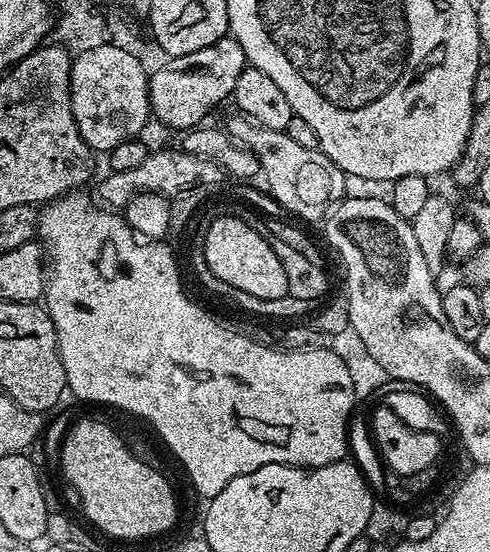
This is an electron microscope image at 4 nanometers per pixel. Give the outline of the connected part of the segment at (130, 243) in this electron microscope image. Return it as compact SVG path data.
M84 191L66 193L62 197L47 202L38 213L38 241L42 246L43 256L50 262L50 272L46 277L46 288L42 301L47 308L50 319L54 323L54 331L58 339L58 351L62 359L62 367L66 371L66 379L68 380L66 386L67 392L69 394L73 393L80 401L93 401L96 405L109 405L112 409L121 409L122 412L129 413L132 417L141 417L146 424L152 425L153 431L168 444L169 451L184 464L184 469L188 472L188 477L192 480L193 487L204 496L204 499L211 499L214 495L218 495L218 491L222 491L222 487L226 487L226 483L230 483L230 479L234 479L238 475L250 475L250 471L258 471L258 467L266 467L267 465L294 465L301 469L317 469L318 467L329 465L335 461L345 460L346 454L349 452L348 426L349 418L354 412L354 406L352 406L352 404L356 401L356 385L352 382L352 373L348 370L347 363L339 357L337 350L333 348L328 350L290 349L285 351L283 348L276 347L276 349L274 349L275 347L271 344L256 342L254 338L247 338L246 335L240 335L237 332L226 330L225 327L222 327L220 319L216 317L212 318L202 306L195 305L195 303L184 294L184 285L180 282L180 269L176 266L176 257L164 246L164 243L156 239L149 240L145 243L143 240L138 239L137 234L133 233L131 227L119 212L113 211L107 207L101 207L89 196L89 194L88 197L84 194Z

